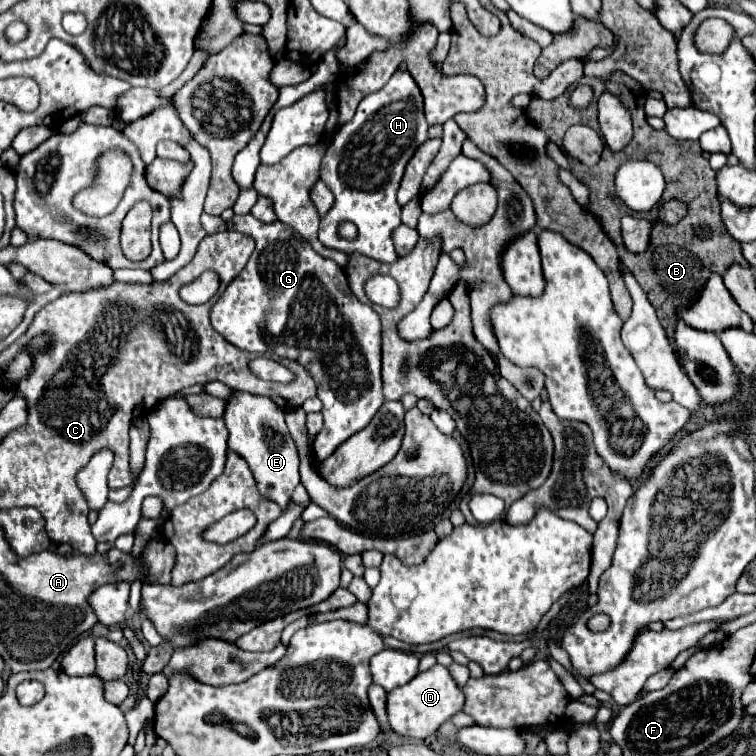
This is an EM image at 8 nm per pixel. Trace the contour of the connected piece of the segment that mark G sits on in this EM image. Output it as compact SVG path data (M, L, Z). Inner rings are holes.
M258 220L258 250L216 300L210 322L240 350L276 354L308 370L324 404L324 428L312 444L316 460L326 460L344 440L368 426L384 402L378 314L358 304L334 260L316 254L308 240L280 220L270 224Z

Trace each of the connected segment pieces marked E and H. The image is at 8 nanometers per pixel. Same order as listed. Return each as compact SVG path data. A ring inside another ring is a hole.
M232 390L224 412L224 422L230 430L228 448L238 452L248 462L260 494L284 510L294 488L300 484L298 450L290 438L284 410L280 410L268 396Z
M394 72L388 84L382 90L368 94L360 102L354 118L336 130L322 158L320 178L336 196L332 212L320 222L318 238L324 246L346 254L360 252L380 262L392 262L398 258L390 240L392 230L400 226L396 190L412 152L426 138L428 122L424 118L422 94L410 72ZM346 220L358 228L354 240L342 240L338 234L338 226Z

